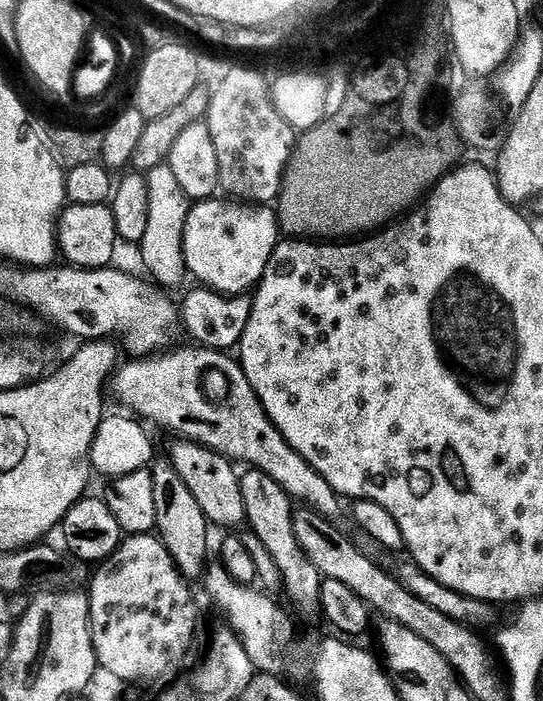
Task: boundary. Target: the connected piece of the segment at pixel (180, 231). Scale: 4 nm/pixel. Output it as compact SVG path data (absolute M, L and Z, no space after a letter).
M168 165L155 167L147 173L147 197L149 199L149 223L146 226L146 235L140 243L139 250L145 268L152 274L151 279L159 287L178 287L186 279L184 263L184 234L187 217L191 210L192 202L188 199L178 178Z

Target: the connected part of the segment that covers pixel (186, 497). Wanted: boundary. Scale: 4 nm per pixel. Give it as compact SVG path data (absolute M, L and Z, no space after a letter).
M164 458L154 466L152 464L150 471L154 478L154 507L158 509L156 527L159 537L168 547L168 553L174 558L176 567L185 578L203 577L206 561L209 559L207 556L210 525L202 506L198 506L198 498L190 494L190 486L182 482L182 474L174 470L171 459Z

